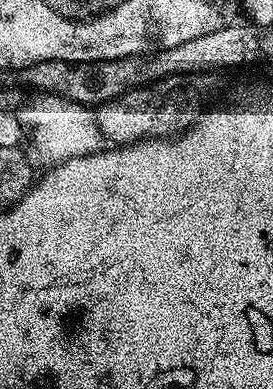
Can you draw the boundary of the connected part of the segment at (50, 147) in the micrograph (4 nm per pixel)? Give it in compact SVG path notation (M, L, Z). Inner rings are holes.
M38 93L36 97L34 102L32 99L20 111L19 117L28 129L29 126L33 129L33 135L30 138L28 135L27 142L33 145L32 157L38 163L41 161L42 167L52 168L59 162L94 154L102 149L101 129L97 123L96 113L90 107L80 106L77 102L69 102L54 94Z

